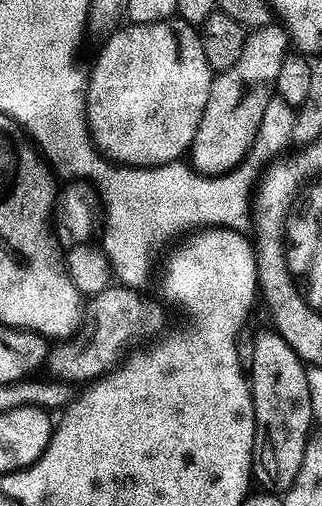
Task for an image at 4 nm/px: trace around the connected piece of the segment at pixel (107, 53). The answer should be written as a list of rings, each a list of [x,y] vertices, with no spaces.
[[[180,18],[155,22],[154,24],[126,23],[124,26],[118,27],[102,44],[105,45],[102,46],[101,53],[98,54],[97,61],[93,64],[93,69],[88,69],[85,86],[85,122],[89,130],[89,139],[92,140],[102,156],[121,166],[156,166],[180,161],[190,151],[196,128],[200,124],[200,119],[203,118],[208,92],[212,88],[215,77],[213,69],[209,67],[207,62],[207,54],[203,54],[198,29],[192,24],[186,24]]]

